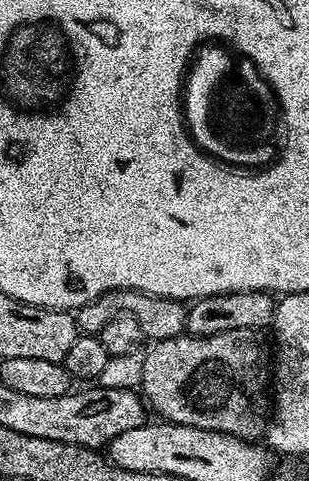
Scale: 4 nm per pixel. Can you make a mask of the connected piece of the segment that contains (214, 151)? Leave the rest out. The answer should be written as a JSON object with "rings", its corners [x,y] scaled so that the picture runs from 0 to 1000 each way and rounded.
{"rings":[[[673,69],[673,77],[647,77],[621,85],[621,102],[608,102],[608,119],[595,119],[595,135],[583,135],[583,177],[570,177],[570,235],[583,235],[583,268],[595,268],[595,287],[608,291],[608,301],[621,301],[621,310],[634,310],[634,318],[647,318],[647,326],[660,326],[673,343],[686,343],[686,351],[712,351],[712,360],[731,360],[731,347],[751,339],[748,364],[796,368],[803,351],[828,347],[835,331],[841,331],[848,368],[854,360],[880,360],[880,351],[896,351],[906,335],[919,335],[919,318],[932,312],[939,291],[932,235],[919,235],[916,218],[919,210],[906,210],[906,185],[893,185],[893,177],[880,177],[880,160],[867,160],[867,152],[841,143],[841,127],[828,127],[816,110],[790,110],[790,102],[777,102],[767,85],[751,85],[751,77],[712,77],[699,69]]]}

